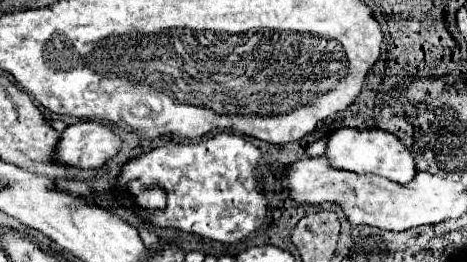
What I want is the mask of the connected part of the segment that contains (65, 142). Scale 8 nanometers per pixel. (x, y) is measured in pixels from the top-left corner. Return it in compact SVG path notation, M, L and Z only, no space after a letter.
M88 120L76 122L62 132L56 160L76 168L100 168L122 148L120 136L108 126Z

